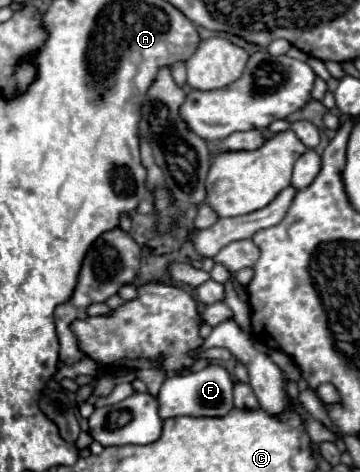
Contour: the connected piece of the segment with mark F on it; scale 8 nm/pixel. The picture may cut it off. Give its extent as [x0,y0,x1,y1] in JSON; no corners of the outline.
[158,365,234,419]

